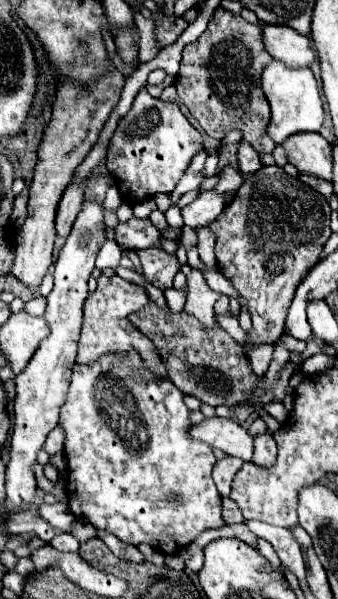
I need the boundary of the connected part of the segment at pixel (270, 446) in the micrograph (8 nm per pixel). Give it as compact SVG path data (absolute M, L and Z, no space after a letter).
M264 432L260 436L254 438L254 464L262 466L262 468L270 468L274 466L276 460L276 444L270 432Z

